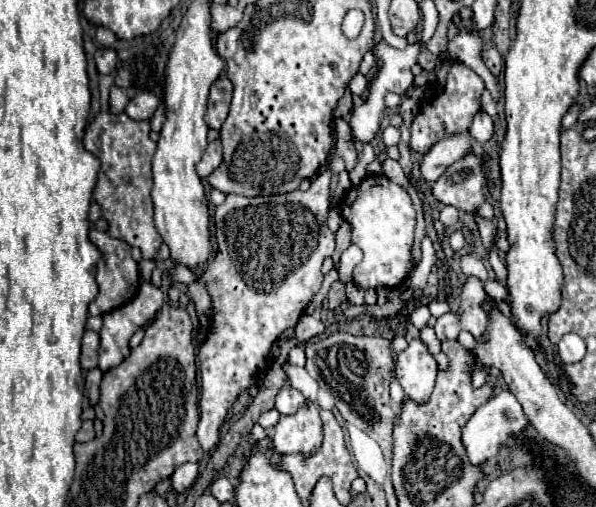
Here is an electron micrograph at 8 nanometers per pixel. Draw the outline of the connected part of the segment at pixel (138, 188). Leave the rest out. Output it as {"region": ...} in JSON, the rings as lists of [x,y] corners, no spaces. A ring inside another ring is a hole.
{"region":[[[101,112],[87,126],[83,144],[91,154],[101,160],[99,180],[93,198],[101,206],[103,218],[109,224],[107,234],[127,242],[129,246],[141,248],[145,260],[155,260],[163,240],[155,230],[153,202],[149,198],[149,190],[153,188],[151,160],[155,154],[155,142],[149,138],[149,122],[131,120],[127,114]],[[127,176],[129,182],[125,182]]]}

